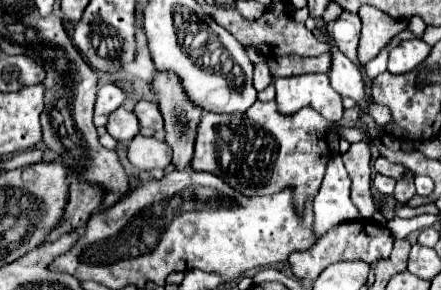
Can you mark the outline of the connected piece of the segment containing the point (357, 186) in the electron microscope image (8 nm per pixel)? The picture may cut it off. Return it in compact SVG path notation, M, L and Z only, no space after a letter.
M352 143L348 153L342 155L346 171L352 179L352 201L364 219L374 213L374 201L370 195L370 147L366 143Z

